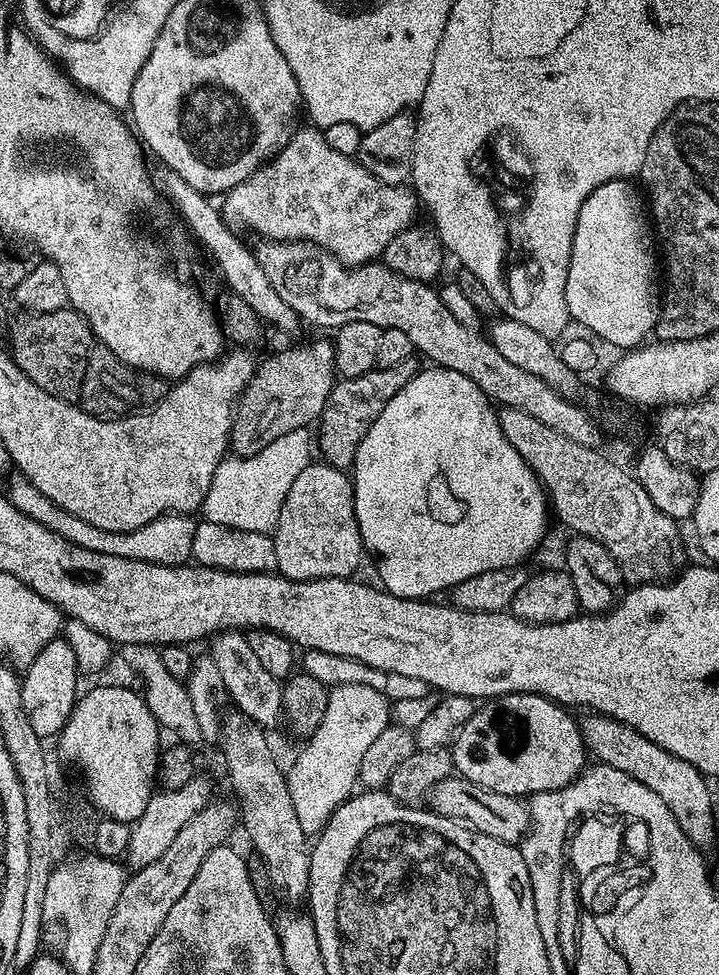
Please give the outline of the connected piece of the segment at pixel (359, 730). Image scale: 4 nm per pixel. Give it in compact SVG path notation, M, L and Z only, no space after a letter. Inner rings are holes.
M388 673L383 692L366 685L338 685L328 693L326 718L322 726L307 737L304 749L296 756L296 761L286 772L290 798L294 798L294 814L302 822L304 831L319 834L330 822L334 810L357 791L360 767L366 750L390 727L388 720L388 700L420 700L429 695L430 689L422 678L409 678L406 674Z

